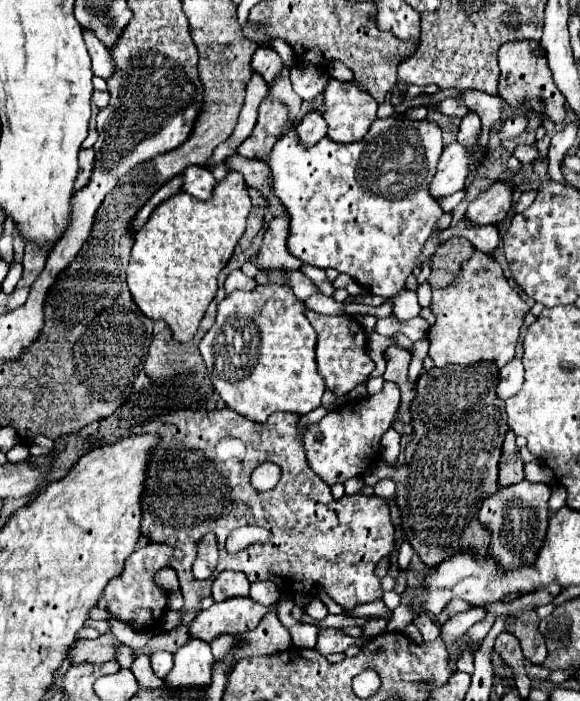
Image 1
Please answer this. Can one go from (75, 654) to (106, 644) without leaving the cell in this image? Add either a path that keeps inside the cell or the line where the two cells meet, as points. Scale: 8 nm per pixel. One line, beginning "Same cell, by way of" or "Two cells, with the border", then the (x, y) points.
Same cell, by way of (93, 648)

